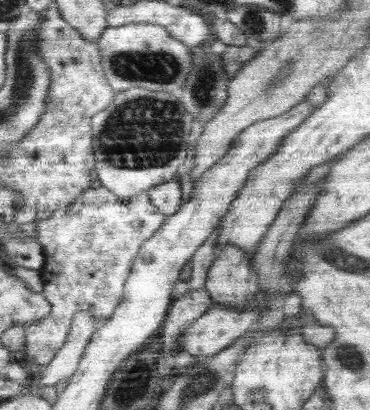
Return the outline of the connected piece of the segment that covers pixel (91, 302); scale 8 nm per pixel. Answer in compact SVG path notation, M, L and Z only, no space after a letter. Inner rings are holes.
M102 185L85 190L72 205L54 212L52 217L34 222L36 240L43 246L45 253L41 276L45 286L42 294L49 300L52 309L42 321L24 327L26 337L24 351L27 362L46 366L54 358L56 352L66 342L72 317L76 312L92 313L96 319L102 321L102 324L112 317L112 313L116 312L116 308L124 300L126 282L132 274L132 268L136 258L140 256L144 242L165 224L165 217L165 214L158 211L157 207L150 202L150 196L146 192L124 200Z

